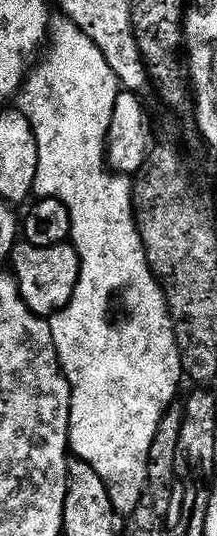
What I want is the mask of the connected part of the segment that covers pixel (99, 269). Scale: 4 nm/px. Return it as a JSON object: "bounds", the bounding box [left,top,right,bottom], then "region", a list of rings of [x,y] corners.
{"bounds":[16,16,183,516],"region":[[[65,16],[49,23],[45,50],[42,63],[35,65],[23,81],[16,109],[34,129],[38,163],[33,193],[38,198],[55,198],[64,204],[70,217],[69,241],[78,253],[78,283],[70,302],[49,319],[54,351],[58,353],[58,364],[70,391],[68,446],[77,461],[90,466],[102,478],[115,515],[122,516],[137,508],[142,489],[147,489],[148,452],[162,415],[173,403],[170,401],[178,390],[178,378],[183,377],[182,358],[178,354],[166,297],[146,263],[138,226],[134,223],[131,179],[111,172],[105,163],[106,129],[110,126],[120,83],[100,48]]]}

